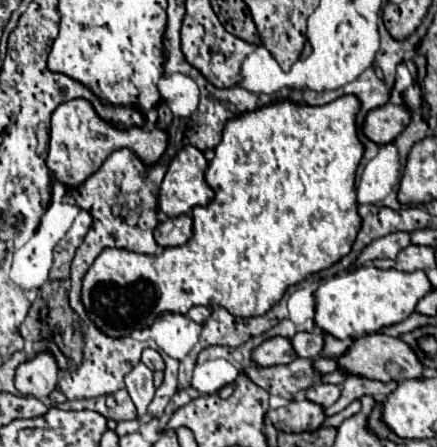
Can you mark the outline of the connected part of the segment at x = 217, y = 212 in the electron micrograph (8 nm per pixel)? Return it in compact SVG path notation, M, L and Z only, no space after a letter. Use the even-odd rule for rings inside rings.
M342 95L340 99L320 105L320 107L300 105L290 99L284 99L278 103L264 105L256 111L246 111L246 113L230 119L224 127L222 141L214 149L216 155L206 169L206 181L214 189L214 199L204 207L192 209L192 217L194 217L192 239L186 245L166 247L160 255L142 255L142 253L134 253L128 249L104 249L98 255L98 259L92 263L92 267L88 269L88 273L84 277L84 285L82 285L82 303L84 303L90 319L96 323L96 327L100 327L106 335L120 337L136 327L152 325L152 319L156 319L156 315L160 315L164 311L184 315L184 313L188 313L190 307L196 307L196 305L206 305L206 307L222 305L236 317L264 315L264 311L268 311L268 307L272 307L272 303L276 303L276 299L282 299L284 291L290 285L296 285L300 279L306 279L312 273L332 267L340 257L348 255L352 249L352 243L360 231L360 225L362 225L362 219L360 219L358 207L356 207L356 169L358 169L358 163L364 153L364 145L360 143L358 129L356 129L358 111L360 111L360 101L356 99L356 95Z

